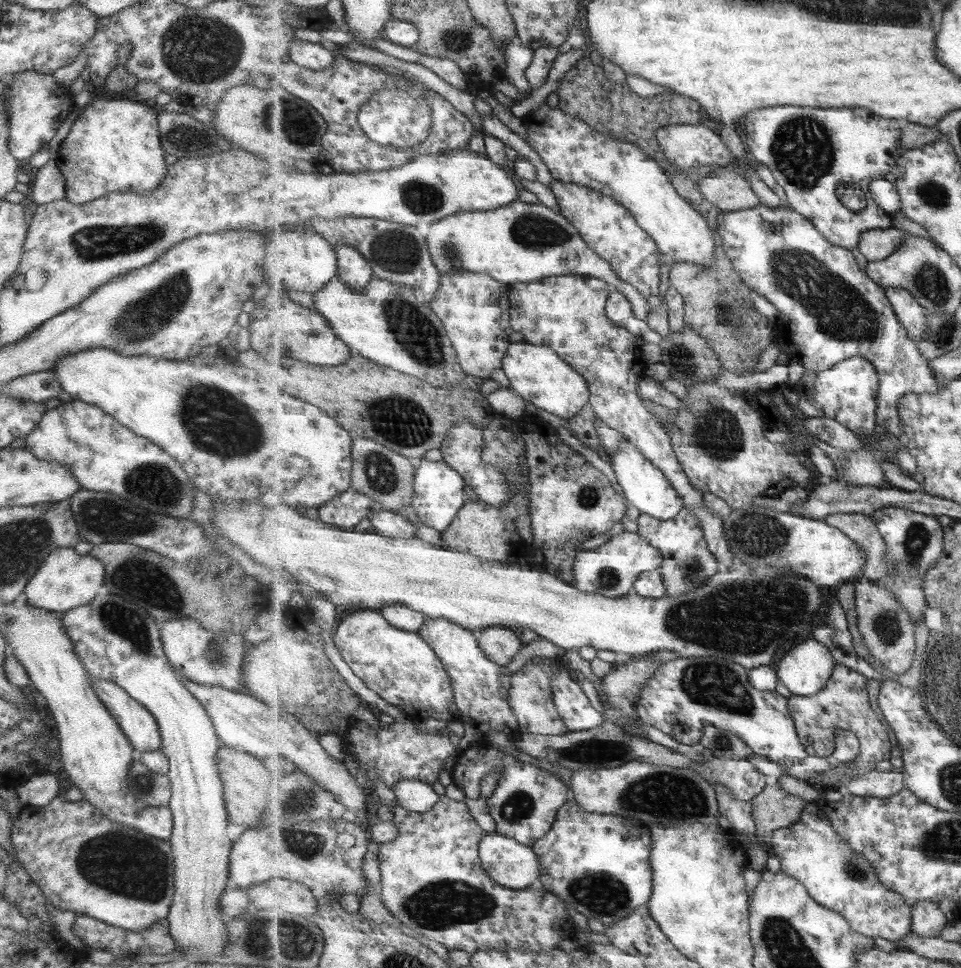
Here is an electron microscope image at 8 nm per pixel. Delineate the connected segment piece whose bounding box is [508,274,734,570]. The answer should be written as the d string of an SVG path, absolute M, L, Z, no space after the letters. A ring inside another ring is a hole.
M578 274L545 277L528 283L515 283L510 287L508 294L511 301L512 328L514 332L523 334L525 337L523 341L527 341L528 344L547 346L553 349L561 358L565 359L565 362L573 366L577 373L585 377L591 393L588 406L592 407L598 418L611 428L623 433L631 443L643 452L643 455L647 456L655 466L660 467L668 475L668 479L684 499L686 507L700 518L700 523L704 527L705 547L711 552L711 555L717 558L718 569L727 569L733 566L734 554L731 552L730 542L726 537L727 530L723 528L724 516L713 515L703 507L703 492L699 492L694 484L691 484L690 478L686 475L674 450L671 435L663 423L660 423L659 419L651 414L646 401L638 393L638 381L645 375L650 366L643 354L643 346L646 341L640 335L633 334L632 331L618 326L608 318L606 311L608 298L615 290L616 288L605 279Z

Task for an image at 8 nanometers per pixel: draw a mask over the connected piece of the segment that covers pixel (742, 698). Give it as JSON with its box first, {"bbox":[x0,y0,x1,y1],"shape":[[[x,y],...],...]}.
{"bbox":[636,656,859,781],"shape":[[[699,656],[699,657],[678,657],[673,661],[669,661],[667,663],[663,663],[660,665],[659,673],[657,676],[653,677],[647,684],[646,687],[642,690],[642,699],[636,704],[636,709],[638,712],[638,716],[644,724],[650,724],[655,728],[659,728],[665,732],[665,734],[669,734],[682,742],[683,744],[693,745],[699,747],[699,742],[701,737],[704,736],[704,730],[706,726],[713,725],[721,730],[726,730],[732,732],[742,738],[745,741],[747,746],[752,748],[752,752],[758,754],[759,756],[765,756],[771,760],[771,762],[777,763],[781,768],[783,768],[789,776],[795,777],[799,780],[809,781],[814,776],[821,774],[827,770],[832,770],[833,768],[837,768],[841,766],[843,763],[850,763],[855,760],[857,756],[859,756],[859,740],[857,740],[857,735],[852,730],[845,729],[837,729],[836,730],[836,749],[833,751],[833,754],[828,757],[818,757],[817,755],[812,755],[808,753],[808,750],[805,748],[804,743],[800,741],[799,731],[796,730],[796,721],[795,718],[792,717],[791,710],[788,707],[788,698],[785,696],[781,696],[776,691],[765,691],[759,690],[752,684],[751,678],[749,678],[750,669],[745,668],[741,663],[733,662],[726,658],[714,657],[714,656]]]}

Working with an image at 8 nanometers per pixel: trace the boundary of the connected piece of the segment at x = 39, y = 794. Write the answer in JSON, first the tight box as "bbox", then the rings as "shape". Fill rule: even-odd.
{"bbox":[14,772,59,807],"shape":[[[47,772],[25,779],[25,782],[14,791],[23,807],[43,807],[57,796],[59,782],[53,774]]]}

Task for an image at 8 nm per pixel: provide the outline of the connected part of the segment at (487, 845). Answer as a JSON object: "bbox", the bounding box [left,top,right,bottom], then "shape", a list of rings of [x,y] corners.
{"bbox":[480,833,543,890],"shape":[[[486,833],[480,842],[480,858],[488,875],[510,889],[521,890],[531,885],[538,885],[538,878],[543,874],[541,860],[534,847],[525,846],[517,839],[501,833]]]}

